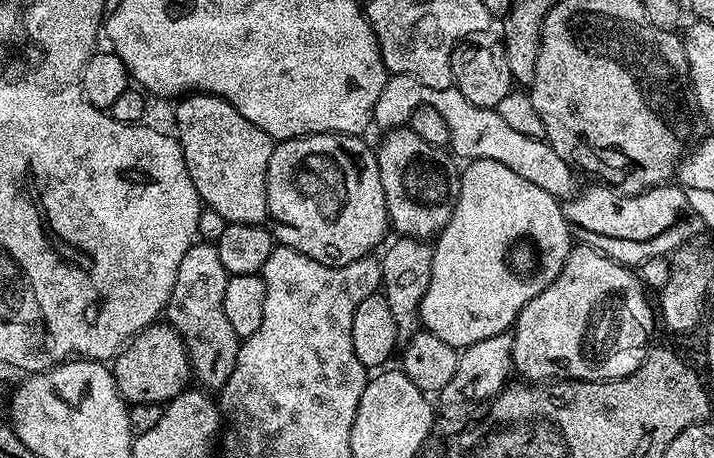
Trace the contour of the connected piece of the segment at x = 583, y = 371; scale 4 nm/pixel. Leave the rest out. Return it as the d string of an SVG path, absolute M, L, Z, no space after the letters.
M577 243L566 258L558 278L518 314L512 332L515 375L528 382L552 382L557 378L621 380L623 376L629 376L643 362L649 347L648 339L652 336L654 308L648 305L647 295L649 293L641 283L641 277L629 265L603 256L589 244Z

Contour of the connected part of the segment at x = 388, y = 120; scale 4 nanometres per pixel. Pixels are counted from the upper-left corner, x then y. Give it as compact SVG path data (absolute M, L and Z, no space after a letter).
M389 75L388 81L382 86L382 94L378 94L378 102L374 106L372 119L375 127L380 127L380 130L403 128L414 114L414 110L418 110L418 106L423 104L434 106L434 110L438 110L438 114L446 118L446 126L450 126L451 151L461 161L464 159L464 162L474 160L502 162L502 166L514 170L514 174L526 178L526 182L534 182L534 186L542 186L542 190L557 198L571 197L577 191L577 173L572 165L552 149L547 139L526 138L526 134L518 134L518 130L513 130L498 115L495 108L474 106L474 102L470 102L470 98L466 98L455 86L434 90L413 76Z

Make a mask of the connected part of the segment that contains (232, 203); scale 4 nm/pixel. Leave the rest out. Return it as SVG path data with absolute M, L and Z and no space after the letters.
M193 92L177 104L178 146L184 151L184 170L190 174L201 201L229 224L264 224L269 219L266 182L274 147L272 137L242 118L221 96Z

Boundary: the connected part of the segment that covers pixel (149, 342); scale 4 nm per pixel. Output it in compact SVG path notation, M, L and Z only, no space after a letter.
M167 322L154 323L129 340L111 365L111 370L120 395L129 405L164 406L189 387L192 376L192 364L188 361L186 346Z

